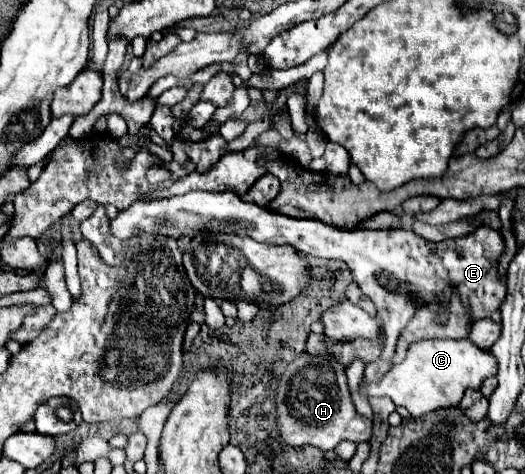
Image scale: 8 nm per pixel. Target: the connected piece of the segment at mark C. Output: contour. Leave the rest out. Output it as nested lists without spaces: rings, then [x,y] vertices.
[[[420,339],[420,341],[416,341],[416,343],[412,343],[408,347],[406,359],[402,363],[398,363],[398,365],[392,365],[392,369],[380,381],[368,383],[362,377],[360,395],[364,399],[390,397],[394,401],[394,405],[406,407],[412,417],[422,417],[422,415],[426,415],[426,413],[430,413],[434,409],[458,405],[466,387],[478,389],[482,385],[482,381],[486,377],[492,377],[492,375],[496,375],[496,359],[490,353],[484,353],[482,349],[472,345],[468,339]]]

